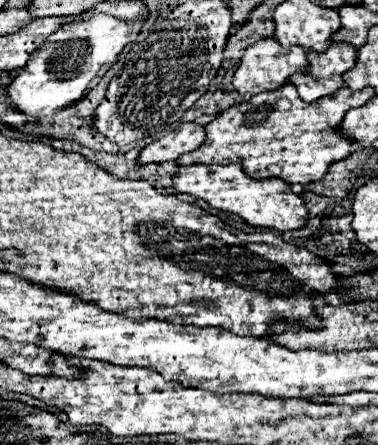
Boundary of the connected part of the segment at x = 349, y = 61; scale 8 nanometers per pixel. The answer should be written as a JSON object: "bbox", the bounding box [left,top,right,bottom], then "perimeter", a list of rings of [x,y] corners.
{"bbox":[290,42,356,100],"perimeter":[[[332,42],[326,52],[308,50],[310,72],[296,72],[290,76],[290,82],[298,88],[298,94],[306,100],[318,100],[342,88],[342,74],[354,66],[356,48],[346,42]]]}

